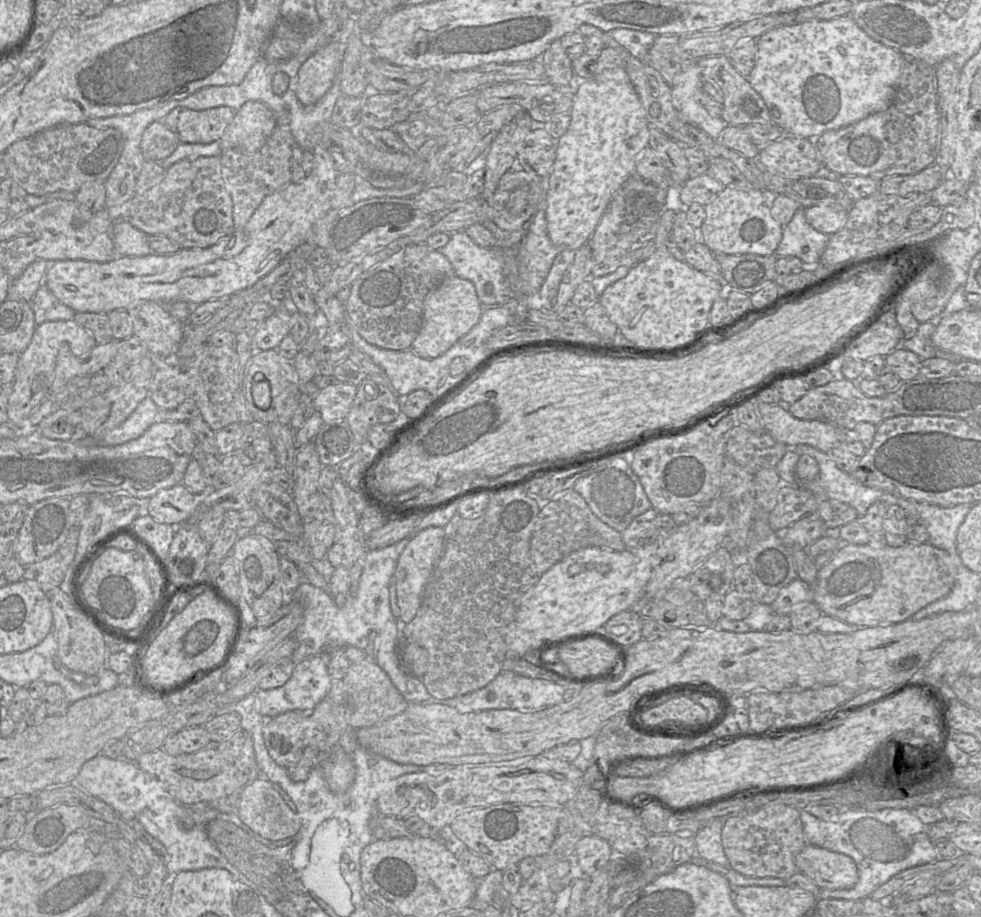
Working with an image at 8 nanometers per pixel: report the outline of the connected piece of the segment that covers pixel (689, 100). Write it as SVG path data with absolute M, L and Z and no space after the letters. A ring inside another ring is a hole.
M685 62L683 70L674 78L671 87L673 104L681 117L710 137L719 139L728 125L722 118L714 117L698 102L703 77L696 62Z

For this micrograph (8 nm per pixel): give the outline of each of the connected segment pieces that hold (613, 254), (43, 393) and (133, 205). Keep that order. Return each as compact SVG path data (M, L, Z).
M635 175L630 176L614 194L587 244L591 248L593 268L591 275L601 277L619 267L632 267L650 257L656 250L655 235L660 209L667 200L677 200L680 186L661 190Z
M74 319L47 321L36 326L28 347L19 354L13 379L13 391L7 405L8 423L21 425L50 394L56 359L63 343L68 343L73 355L87 354L96 344L94 337Z
M199 157L171 165L163 180L143 193L136 194L122 207L108 207L113 221L126 220L145 234L162 235L178 244L180 249L208 248L234 232L233 202L222 178L219 157Z

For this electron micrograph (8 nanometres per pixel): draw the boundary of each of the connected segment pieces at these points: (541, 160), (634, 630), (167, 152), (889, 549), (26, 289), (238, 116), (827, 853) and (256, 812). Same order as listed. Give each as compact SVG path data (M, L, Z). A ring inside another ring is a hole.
M545 129L532 130L525 139L524 158L541 176L549 177L556 158L558 139Z
M624 610L595 631L609 636L623 647L629 647L642 639L642 617L635 610Z
M155 121L143 133L141 151L145 160L159 162L170 156L179 143L163 121Z
M908 541L899 547L844 543L833 558L818 569L813 586L797 578L780 590L770 606L774 614L789 615L796 603L813 601L823 614L848 624L887 626L910 619L929 603L944 597L954 582L954 564L950 555L929 542Z
M36 260L31 263L21 276L11 281L8 289L8 300L31 301L35 293L42 286L50 262Z
M248 101L235 111L232 122L219 140L222 150L255 153L276 128L273 111L259 101Z
M806 844L796 855L795 863L799 872L813 880L820 889L850 889L858 881L858 869L855 861L851 857L812 844Z
M263 777L243 788L236 815L253 832L271 841L293 837L301 828L299 816L292 812L273 784Z

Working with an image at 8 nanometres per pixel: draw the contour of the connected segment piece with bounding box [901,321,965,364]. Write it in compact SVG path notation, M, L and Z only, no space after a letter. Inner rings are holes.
M936 321L920 323L916 335L911 339L903 339L901 346L909 351L914 352L922 360L939 357L951 360L956 364L960 361L965 361L965 359L957 355L940 350L934 346L932 342L932 335L935 328Z

